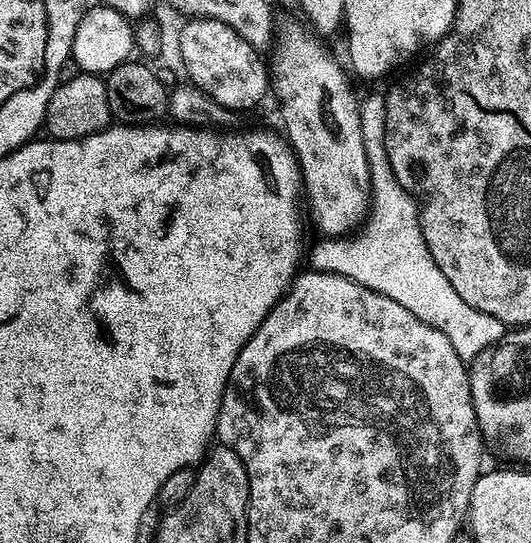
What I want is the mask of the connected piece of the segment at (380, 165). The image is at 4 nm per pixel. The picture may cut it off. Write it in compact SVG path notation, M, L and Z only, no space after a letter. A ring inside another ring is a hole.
M368 95L365 99L363 96L359 105L362 141L370 165L372 206L366 226L359 233L351 237L324 237L319 240L321 243L313 245L312 252L306 255L306 259L312 262L309 263L311 270L341 275L366 289L374 289L390 297L390 301L398 301L398 305L402 305L402 309L410 309L418 321L438 329L438 333L454 345L454 353L458 353L460 359L476 359L482 349L490 349L490 345L505 338L506 324L498 321L498 317L490 317L490 313L474 309L474 305L466 305L466 301L458 297L454 285L446 281L446 273L434 265L434 257L430 257L430 249L422 237L420 208L412 194L398 185L390 169L384 144L384 95Z

